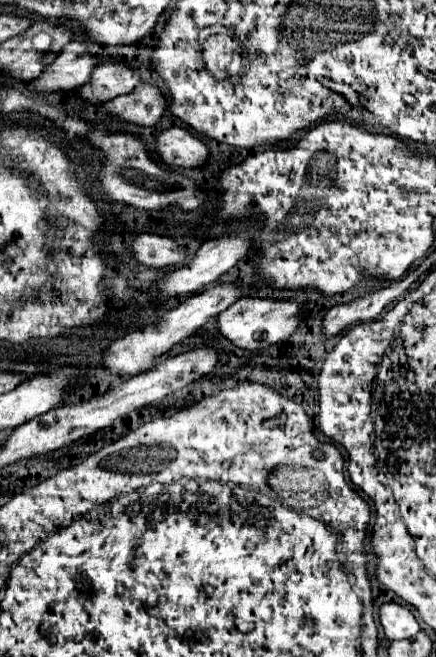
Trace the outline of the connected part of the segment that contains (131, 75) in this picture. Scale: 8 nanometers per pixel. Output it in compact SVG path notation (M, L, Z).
M118 60L96 66L90 74L90 80L82 84L82 88L78 88L78 94L90 104L102 104L114 100L116 96L132 92L138 82L140 78L136 70Z

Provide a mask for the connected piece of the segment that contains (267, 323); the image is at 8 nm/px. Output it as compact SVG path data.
M304 294L298 300L268 300L268 298L238 298L230 308L226 308L224 312L218 314L218 332L230 340L234 346L242 348L242 350L260 350L260 348L268 348L272 344L284 342L286 338L290 338L298 324L300 324L300 310L302 310L302 298L306 298Z

